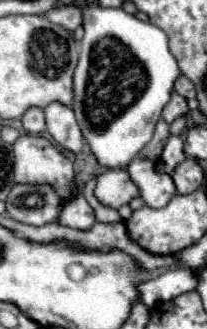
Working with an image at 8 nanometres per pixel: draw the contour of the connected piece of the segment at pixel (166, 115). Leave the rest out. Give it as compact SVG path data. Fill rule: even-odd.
M173 91L171 101L165 105L161 117L163 117L167 123L173 123L179 115L185 115L185 113L187 113L187 101L185 101L181 95L177 95L177 93Z

